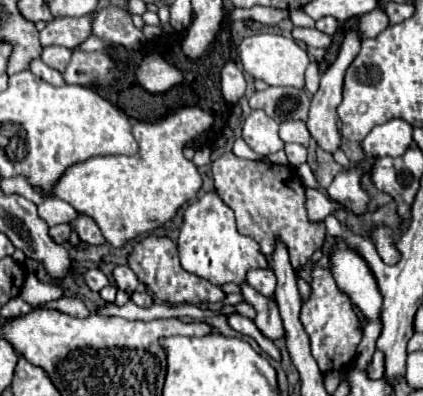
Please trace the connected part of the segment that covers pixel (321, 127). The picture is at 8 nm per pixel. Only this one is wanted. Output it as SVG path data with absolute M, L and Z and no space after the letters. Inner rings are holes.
M359 28L351 30L343 44L341 44L341 50L339 50L339 56L337 60L329 66L329 70L321 76L321 86L317 90L317 94L311 98L311 108L309 108L309 120L307 120L307 128L311 132L311 136L317 140L317 144L325 150L325 152L335 152L341 144L341 134L337 130L337 106L341 102L341 90L343 90L343 76L345 76L345 70L349 68L349 64L353 62L353 58L357 56L357 52L361 50L361 32Z

